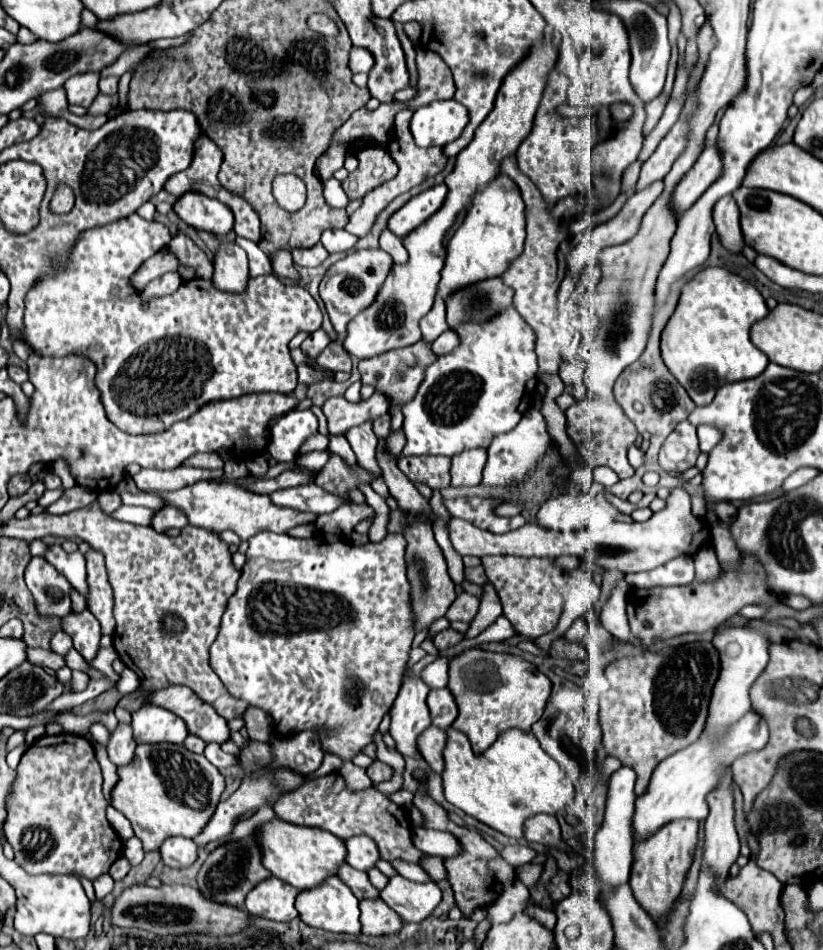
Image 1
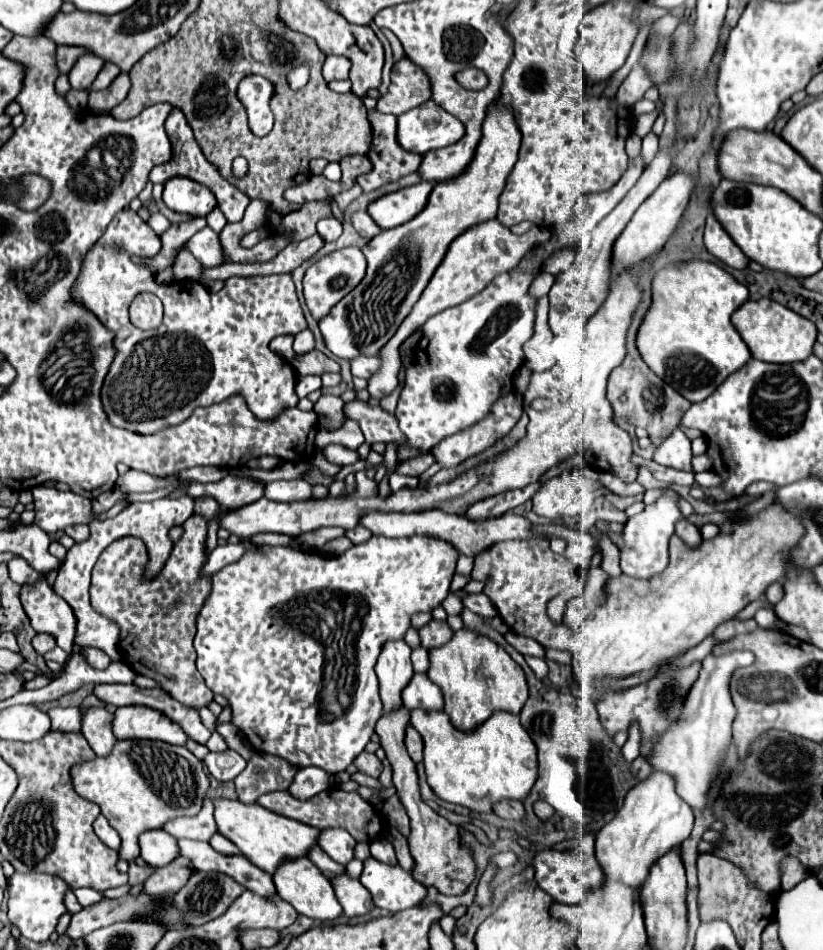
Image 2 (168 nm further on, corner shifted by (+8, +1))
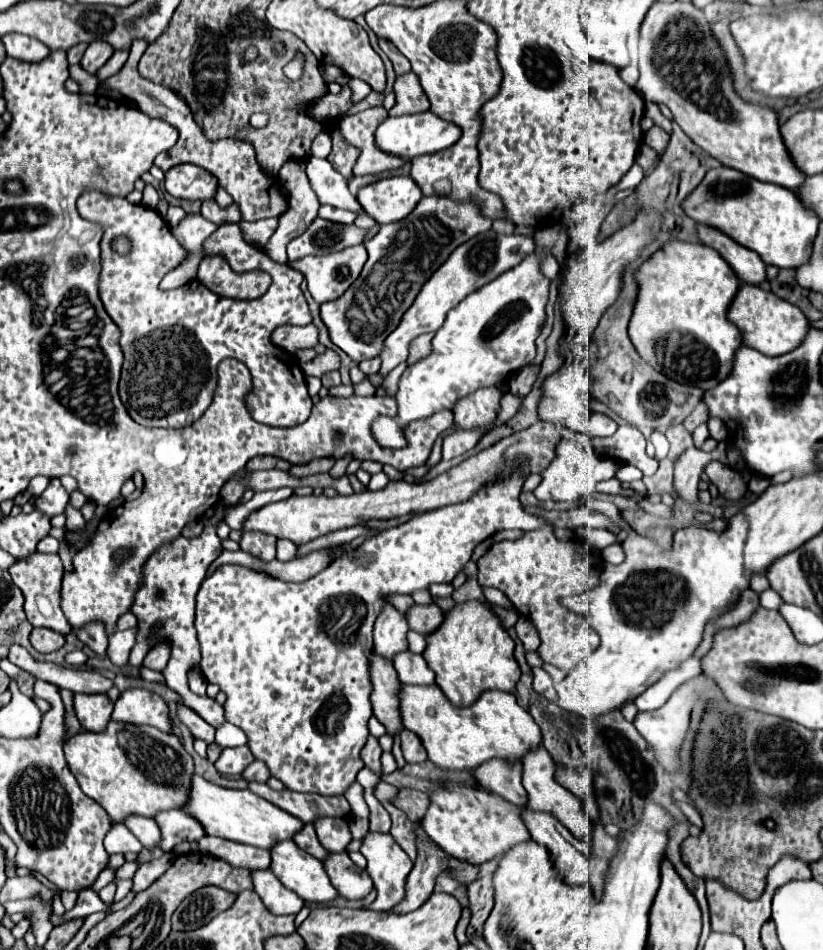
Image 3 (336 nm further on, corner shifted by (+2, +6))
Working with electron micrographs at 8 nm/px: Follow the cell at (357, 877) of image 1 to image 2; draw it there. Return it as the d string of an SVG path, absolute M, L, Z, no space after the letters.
M313 846L313 848L309 850L307 858L309 858L309 860L311 860L311 862L313 862L329 880L333 880L333 878L337 878L339 874L345 872L345 866L333 862L333 858L329 858L319 846Z

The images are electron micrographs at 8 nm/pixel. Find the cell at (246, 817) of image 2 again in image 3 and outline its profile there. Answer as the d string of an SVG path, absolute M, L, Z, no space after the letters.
M199 775L191 777L191 793L187 805L181 809L191 813L191 817L195 817L199 825L203 825L205 835L215 835L221 839L229 839L235 843L245 843L261 849L271 849L271 845L283 839L291 839L303 827L303 823L297 817L291 817L287 811L257 797L249 789L225 789L205 781Z

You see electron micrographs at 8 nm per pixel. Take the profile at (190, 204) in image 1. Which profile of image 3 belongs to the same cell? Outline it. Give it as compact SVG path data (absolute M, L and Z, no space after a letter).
M177 165L165 173L165 187L173 197L189 201L213 199L217 189L217 179L195 165Z

